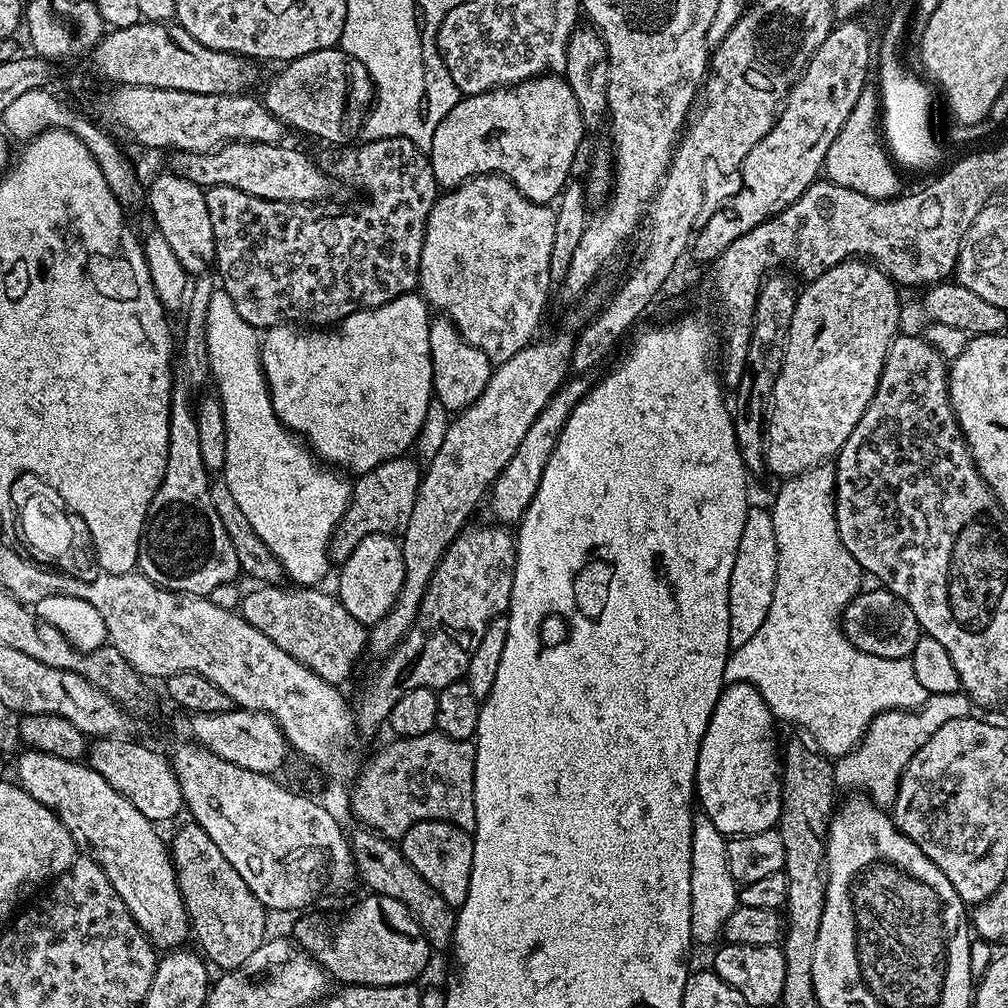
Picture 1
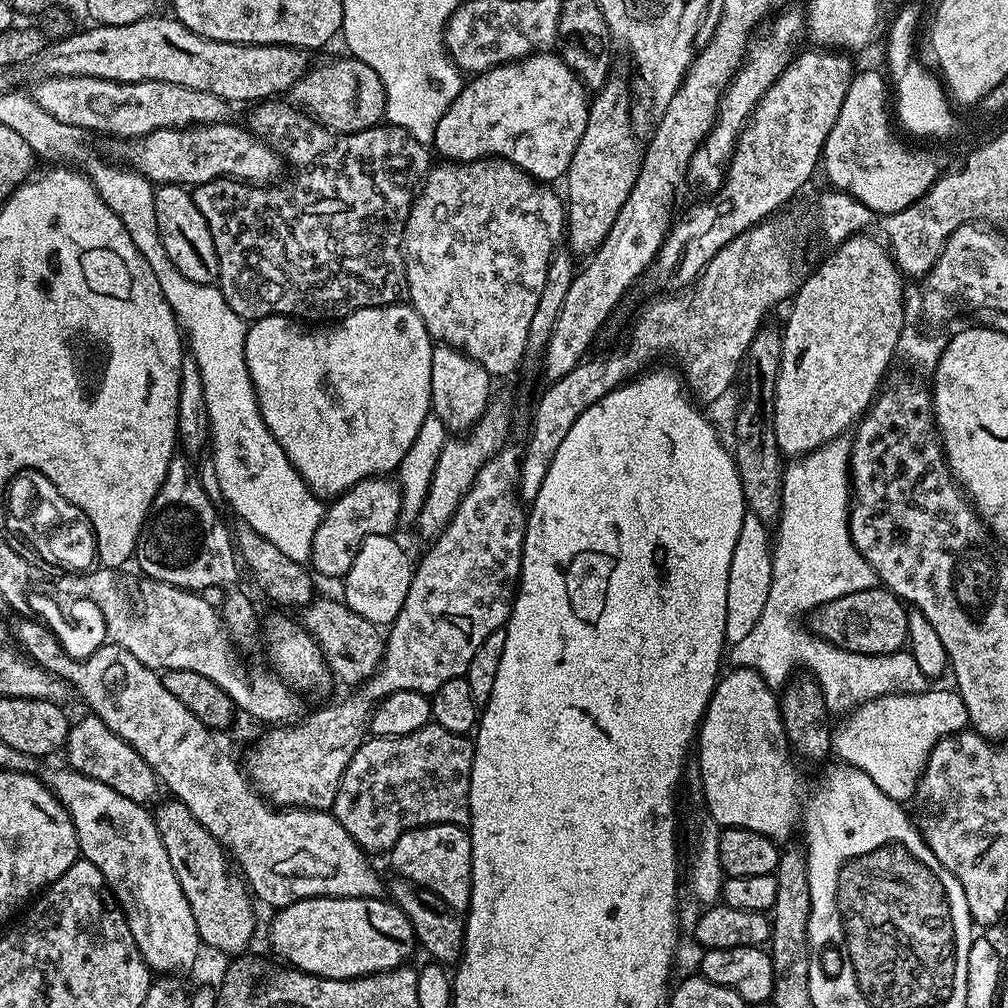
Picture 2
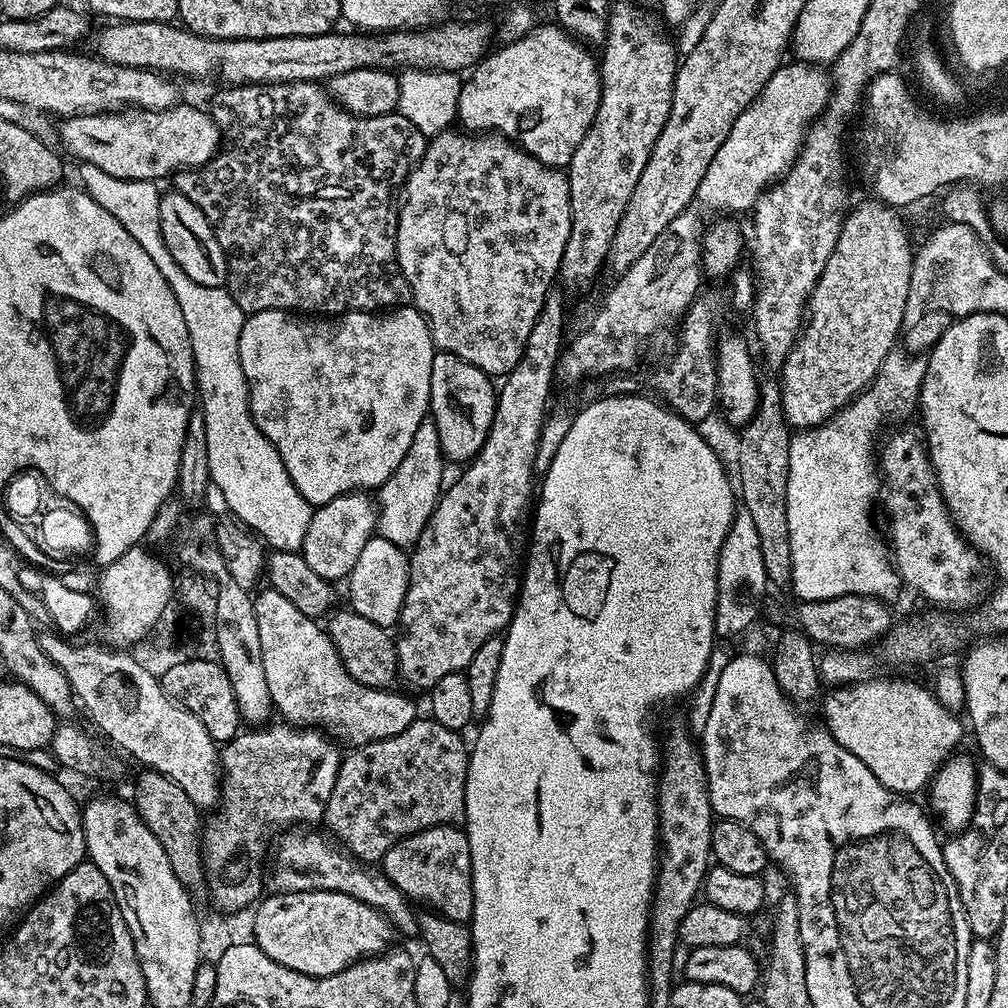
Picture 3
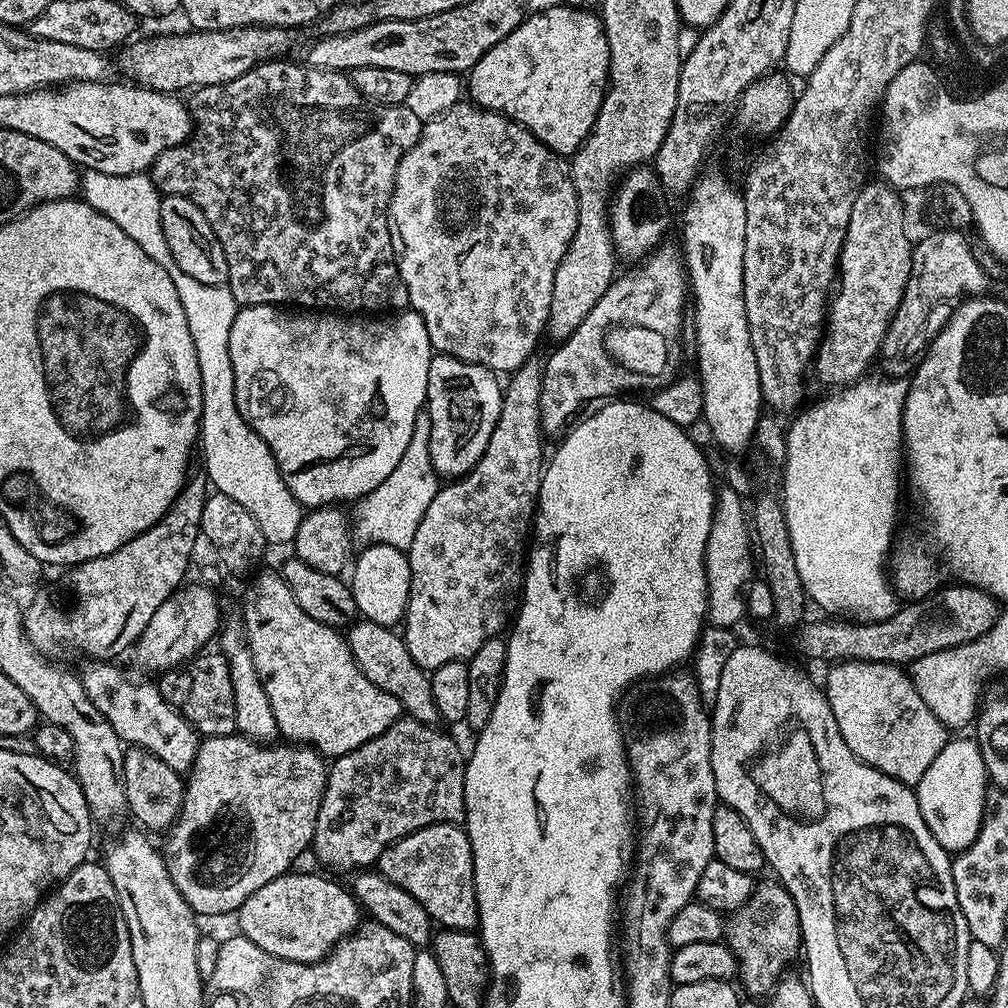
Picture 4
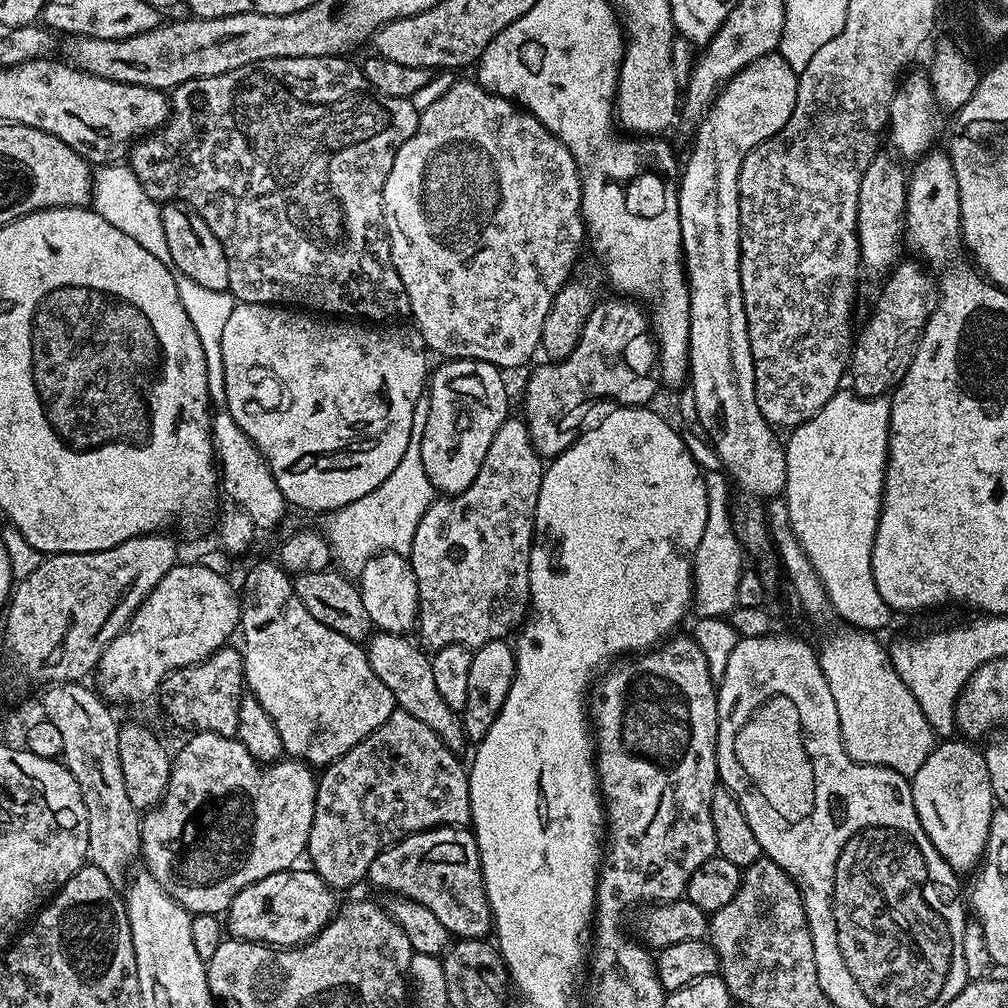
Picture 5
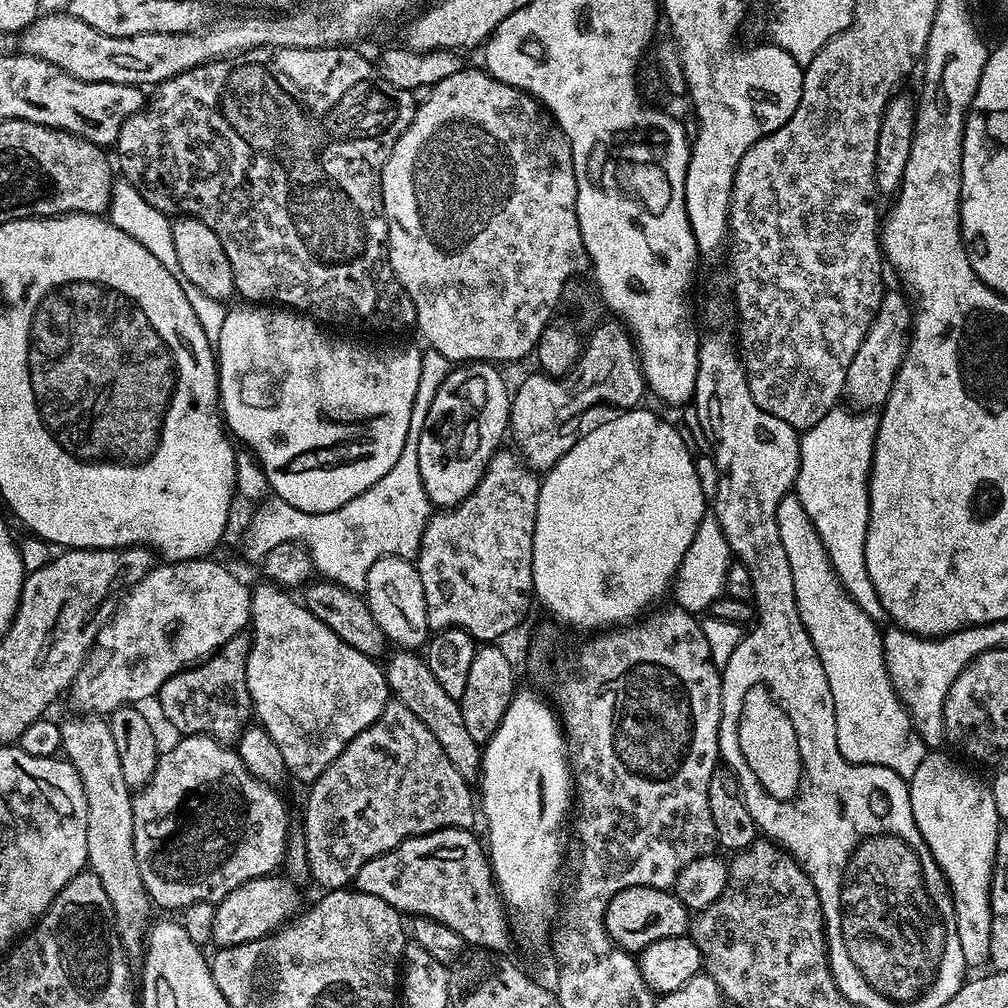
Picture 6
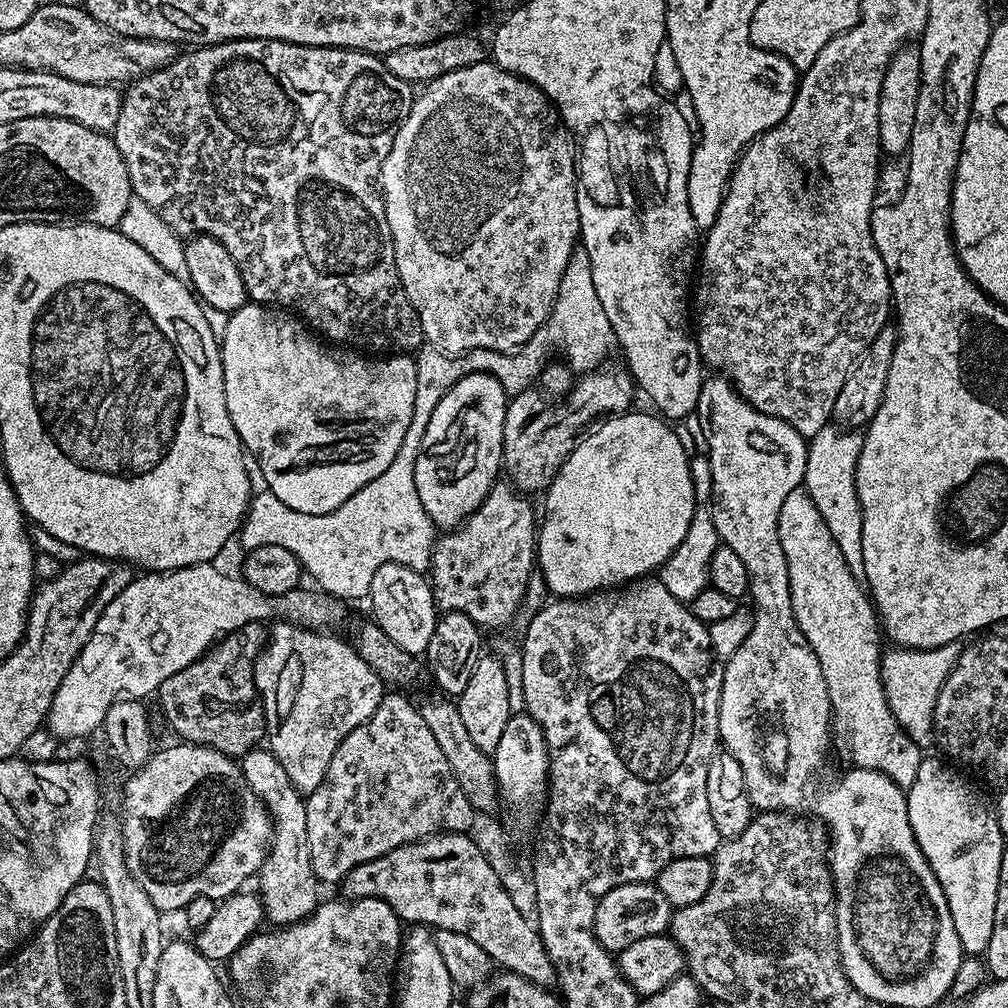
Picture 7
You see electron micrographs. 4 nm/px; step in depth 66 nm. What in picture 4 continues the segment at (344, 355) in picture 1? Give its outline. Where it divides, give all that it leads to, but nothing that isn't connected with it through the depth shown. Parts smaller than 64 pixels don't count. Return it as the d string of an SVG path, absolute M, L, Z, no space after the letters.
M250 304L237 311L234 326L230 326L230 362L234 366L234 398L238 402L238 410L249 426L260 435L262 442L270 446L290 494L294 494L296 501L305 509L336 506L344 502L340 500L355 502L390 478L394 466L398 466L402 454L406 454L406 446L410 446L415 418L425 411L430 362L434 355L426 322L422 322L420 315L411 310L389 315L392 316L389 320L369 318L364 314L321 314L316 310L296 310L293 316L288 312L291 311L287 307L275 304Z

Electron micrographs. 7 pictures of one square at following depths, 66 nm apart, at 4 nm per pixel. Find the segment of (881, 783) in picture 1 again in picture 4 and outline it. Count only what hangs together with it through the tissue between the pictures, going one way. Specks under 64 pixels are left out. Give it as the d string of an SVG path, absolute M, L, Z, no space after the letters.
M870 660L836 662L827 670L825 696L851 752L864 764L915 786L950 734L919 697L909 673L895 664Z

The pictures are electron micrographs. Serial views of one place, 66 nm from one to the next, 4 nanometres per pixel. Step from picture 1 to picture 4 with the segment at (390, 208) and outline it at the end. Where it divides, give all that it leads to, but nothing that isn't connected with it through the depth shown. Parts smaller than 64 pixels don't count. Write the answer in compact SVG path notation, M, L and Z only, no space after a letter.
M256 67L243 72L225 84L215 84L197 88L191 93L190 111L194 121L194 137L177 148L166 150L152 163L150 175L156 188L164 196L185 196L206 214L206 222L214 230L228 263L227 288L232 291L237 305L275 304L277 306L295 306L300 310L339 310L344 314L380 314L383 308L404 310L409 307L408 291L396 269L392 251L392 230L388 223L388 203L392 200L392 191L396 181L396 171L400 160L418 142L422 122L404 104L373 104L361 96L353 86L351 79L346 81L350 94L336 94L334 102L324 102L324 98L314 98L306 94L308 80L302 82L302 88L290 90L286 86L290 78L280 80L278 84L270 80L264 86L256 82Z

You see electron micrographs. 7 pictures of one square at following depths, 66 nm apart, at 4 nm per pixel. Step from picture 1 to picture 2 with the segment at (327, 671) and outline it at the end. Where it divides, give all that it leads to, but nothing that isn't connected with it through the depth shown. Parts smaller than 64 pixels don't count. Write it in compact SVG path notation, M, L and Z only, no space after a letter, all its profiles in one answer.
M316 598L313 599L305 609L303 609L303 627L315 639L317 645L323 652L324 661L333 677L347 686L355 686L363 680L368 680L379 668L384 659L385 635L383 631L366 618L350 610L348 604L336 598Z

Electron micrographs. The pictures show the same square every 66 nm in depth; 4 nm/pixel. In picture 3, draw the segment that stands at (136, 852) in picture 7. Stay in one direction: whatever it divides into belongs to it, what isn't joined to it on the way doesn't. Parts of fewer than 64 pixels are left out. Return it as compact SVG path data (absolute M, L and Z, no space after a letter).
M279 723L241 731L219 749L222 783L218 793L218 807L211 813L213 816L209 820L207 817L203 821L200 854L204 858L206 889L221 913L237 911L261 899L265 889L260 881L260 863L264 855L265 860L269 855L268 839L272 835L275 837L281 830L319 825L330 802L330 794L334 794L334 782L338 778L342 759L341 745L333 737L315 728Z

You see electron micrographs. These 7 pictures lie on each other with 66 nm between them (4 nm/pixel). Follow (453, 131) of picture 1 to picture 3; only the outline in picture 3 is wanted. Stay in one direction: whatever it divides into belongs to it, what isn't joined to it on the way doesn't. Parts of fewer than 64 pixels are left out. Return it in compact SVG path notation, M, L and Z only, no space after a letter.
M559 26L540 27L533 27L522 38L507 41L503 45L505 48L485 55L467 73L468 80L466 76L460 85L456 115L459 127L465 133L507 136L525 152L538 158L538 162L564 170L572 160L574 150L578 150L578 142L586 138L586 130L594 122L594 114L600 101L600 70L597 57L592 57L580 40L573 38Z

